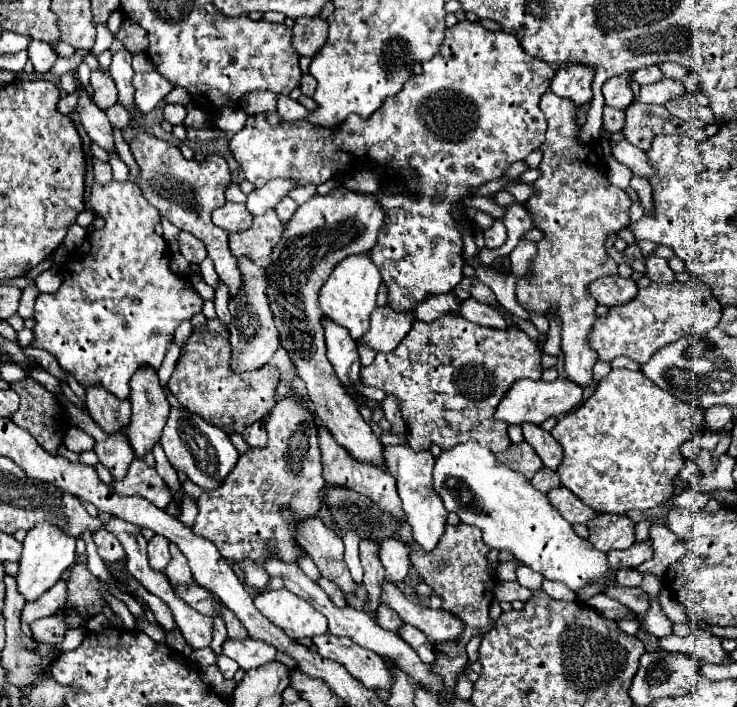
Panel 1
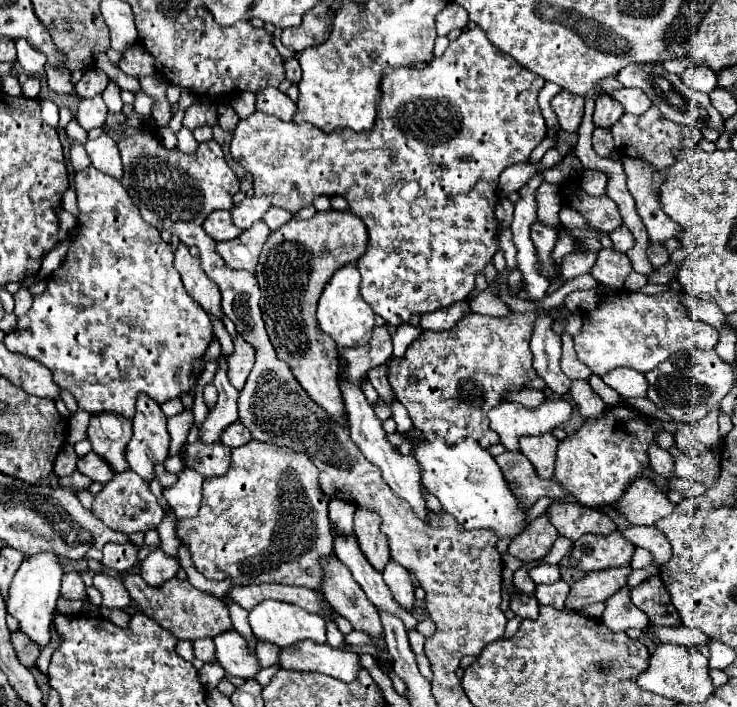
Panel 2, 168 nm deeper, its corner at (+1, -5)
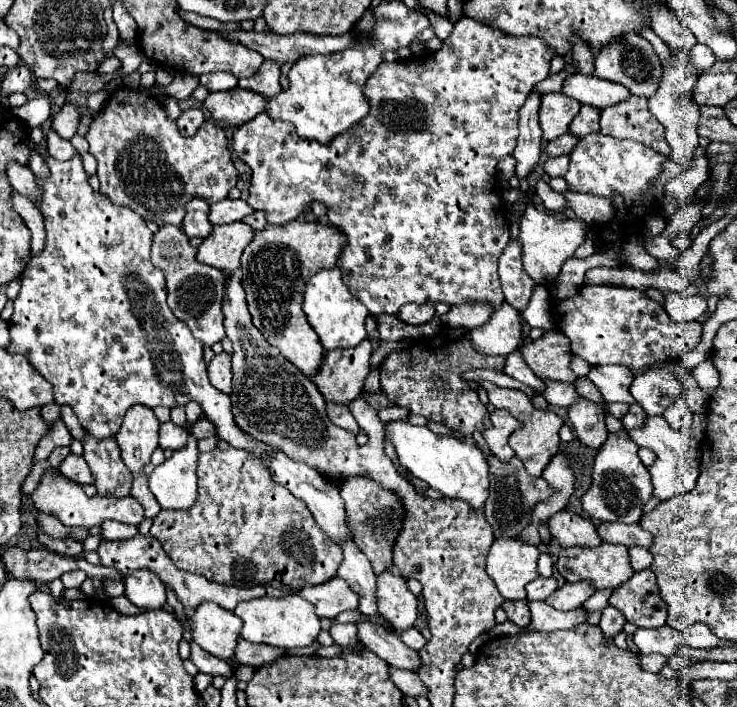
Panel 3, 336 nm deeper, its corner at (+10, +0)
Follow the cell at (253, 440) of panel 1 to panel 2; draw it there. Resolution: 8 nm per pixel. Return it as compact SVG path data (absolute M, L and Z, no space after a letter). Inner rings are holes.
M236 420L234 424L230 424L230 428L226 428L222 432L220 440L230 448L238 448L242 444L248 444L252 440L252 436L250 436L250 430L240 420Z

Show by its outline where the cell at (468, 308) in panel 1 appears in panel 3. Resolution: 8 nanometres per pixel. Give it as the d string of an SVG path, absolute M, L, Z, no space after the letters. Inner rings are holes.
M405 305L401 311L397 311L397 319L401 319L407 325L421 325L429 321L435 315L435 307L425 307L425 305Z

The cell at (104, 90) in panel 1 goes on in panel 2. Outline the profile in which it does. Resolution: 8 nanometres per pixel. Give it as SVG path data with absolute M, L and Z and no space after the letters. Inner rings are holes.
M96 94L92 98L80 100L78 112L76 112L76 120L84 130L92 130L96 126L104 126L108 116L108 108L106 102L102 98L102 94Z

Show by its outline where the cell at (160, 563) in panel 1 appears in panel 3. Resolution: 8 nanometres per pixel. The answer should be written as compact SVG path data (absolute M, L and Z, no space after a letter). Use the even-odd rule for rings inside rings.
M137 571L125 579L125 597L141 609L163 609L167 605L165 585L149 571Z

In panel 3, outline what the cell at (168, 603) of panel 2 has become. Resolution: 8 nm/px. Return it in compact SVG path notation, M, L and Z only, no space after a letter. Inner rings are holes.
M19 545L5 547L1 553L5 571L15 577L15 579L29 579L35 583L51 583L59 579L67 571L83 569L89 577L111 577L111 579L121 579L117 571L109 571L109 567L103 565L91 565L83 557L65 557L51 553L47 549L21 549Z

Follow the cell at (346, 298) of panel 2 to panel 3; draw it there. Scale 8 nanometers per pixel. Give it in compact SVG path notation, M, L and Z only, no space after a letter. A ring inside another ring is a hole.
M339 267L325 269L325 271L319 271L317 275L313 275L313 279L307 283L307 289L303 295L303 311L307 315L309 325L319 335L319 341L325 347L325 351L341 349L341 347L355 347L367 337L365 317L369 315L369 311L345 287Z

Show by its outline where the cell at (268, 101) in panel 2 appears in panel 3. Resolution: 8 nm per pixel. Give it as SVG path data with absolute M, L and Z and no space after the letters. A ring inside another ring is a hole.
M265 59L261 69L253 77L239 79L239 87L245 87L249 91L257 91L257 93L265 95L267 99L273 99L281 91L279 77L281 77L279 65L273 63L271 59Z

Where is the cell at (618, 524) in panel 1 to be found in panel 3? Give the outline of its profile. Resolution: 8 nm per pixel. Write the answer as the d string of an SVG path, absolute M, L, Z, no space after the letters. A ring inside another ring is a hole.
M601 543L601 547L573 547L573 549L561 549L557 559L557 571L565 577L567 583L587 581L597 591L601 589L617 589L621 583L625 583L635 571L629 563L627 547L625 545L609 545Z

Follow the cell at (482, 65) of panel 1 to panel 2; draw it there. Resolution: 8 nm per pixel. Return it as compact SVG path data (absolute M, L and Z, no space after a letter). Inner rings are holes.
M472 28L464 30L456 40L450 42L446 52L438 58L434 58L426 68L388 68L386 76L382 80L382 100L378 102L378 116L376 124L372 130L366 132L354 132L350 128L340 128L334 130L332 134L320 132L312 124L296 124L296 122L282 122L270 114L264 112L254 112L250 118L240 120L234 138L230 142L230 152L232 158L242 164L254 178L254 192L258 196L270 194L272 204L278 208L286 208L292 214L296 214L300 208L310 206L312 200L320 194L328 196L344 196L350 202L350 212L360 216L366 226L368 226L368 250L366 254L358 260L358 270L362 274L362 298L372 306L376 314L380 314L388 324L400 326L412 318L412 314L428 314L438 308L446 308L458 300L468 298L470 290L474 288L474 276L484 270L484 266L492 260L492 256L498 250L498 228L496 228L496 218L494 218L494 206L498 202L498 176L504 168L518 164L518 162L528 162L532 150L544 140L546 136L546 124L538 108L538 92L544 86L544 78L536 76L528 68L520 66L512 56L506 56L500 48L490 44L482 28Z

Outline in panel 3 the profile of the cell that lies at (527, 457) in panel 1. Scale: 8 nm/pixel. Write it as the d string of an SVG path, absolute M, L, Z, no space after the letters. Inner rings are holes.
M489 455L489 497L485 501L485 517L487 517L487 523L493 527L493 535L495 539L501 539L501 537L517 537L521 535L521 531L525 527L531 525L531 513L533 513L533 507L547 499L553 489L545 483L545 479L537 477L533 479L525 467L521 467L521 461L517 457L513 457L509 463L501 463L497 457Z

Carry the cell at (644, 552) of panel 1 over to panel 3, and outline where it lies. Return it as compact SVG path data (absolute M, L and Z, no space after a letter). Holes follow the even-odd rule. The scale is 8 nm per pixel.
M565 583L561 589L557 589L549 599L545 599L547 605L559 611L571 611L581 607L581 603L593 595L593 587L589 583Z

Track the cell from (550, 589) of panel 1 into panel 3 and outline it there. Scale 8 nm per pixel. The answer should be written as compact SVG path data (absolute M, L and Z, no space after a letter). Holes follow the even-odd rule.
M537 577L533 583L527 585L527 599L529 601L545 601L557 589L555 577Z

